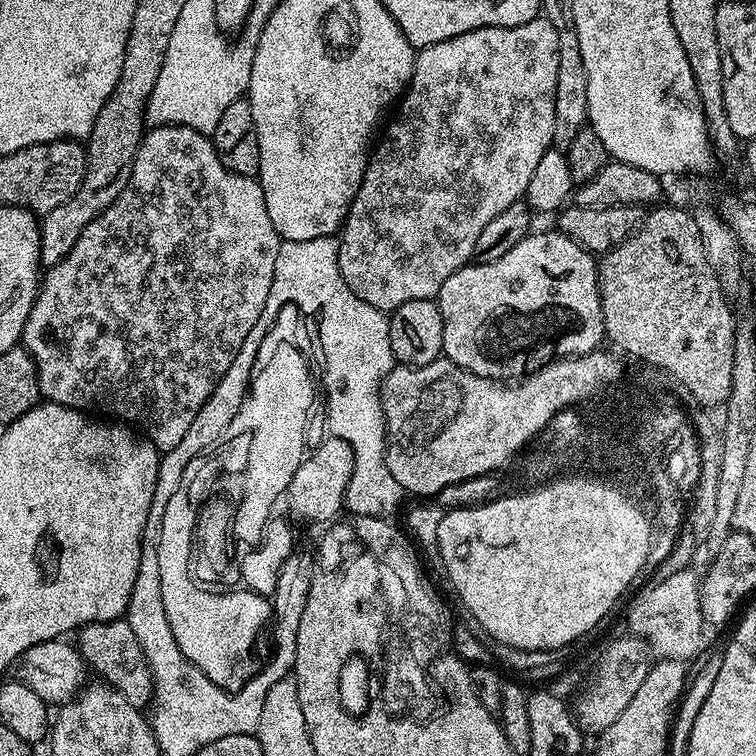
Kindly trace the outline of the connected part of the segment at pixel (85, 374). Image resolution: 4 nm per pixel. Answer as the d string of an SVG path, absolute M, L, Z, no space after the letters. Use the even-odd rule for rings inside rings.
M181 124L149 127L144 141L138 146L126 190L122 190L122 194L118 194L118 198L114 198L114 202L110 202L110 206L106 206L106 210L102 210L102 214L98 214L82 234L78 234L78 242L74 242L70 254L51 265L39 281L36 301L24 323L22 347L32 355L36 364L41 397L53 404L79 408L85 414L103 414L127 422L139 429L162 454L174 450L174 446L186 438L186 430L194 426L194 418L198 418L202 406L212 397L234 358L238 358L238 350L242 350L242 342L246 342L250 329L257 324L262 310L266 310L266 298L270 298L270 286L274 282L274 262L278 262L281 243L274 222L270 222L266 198L257 177L243 176L227 168L205 133Z

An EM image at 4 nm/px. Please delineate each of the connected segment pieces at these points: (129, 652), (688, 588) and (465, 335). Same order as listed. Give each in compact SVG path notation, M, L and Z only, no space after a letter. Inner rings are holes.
M121 618L110 622L94 622L87 624L85 628L79 629L74 643L79 651L80 657L84 659L85 665L97 672L103 683L109 684L130 706L144 710L152 703L152 671L146 662L146 654L134 638L134 630L128 625L127 619Z
M691 567L671 575L670 578L658 585L646 587L645 592L640 592L632 600L632 605L628 608L628 632L631 635L639 636L648 645L653 657L661 660L682 660L691 661L690 658L700 648L700 643L704 640L706 625L702 606L700 605L700 580L695 576Z
M559 230L526 235L494 262L469 262L446 282L438 297L442 314L443 355L470 374L516 382L552 363L554 358L585 356L605 343L598 260Z

